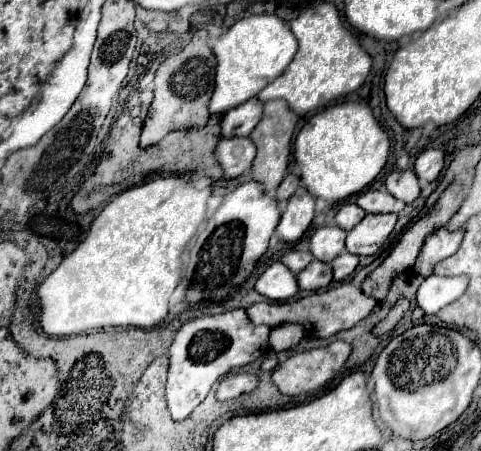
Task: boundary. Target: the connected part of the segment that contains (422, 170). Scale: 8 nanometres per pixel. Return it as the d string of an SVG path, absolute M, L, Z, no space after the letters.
M427 148L419 154L419 158L415 160L415 174L421 182L433 182L439 178L441 170L445 166L445 158L443 158L443 150L439 148Z

